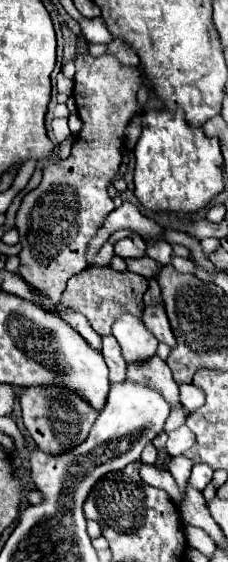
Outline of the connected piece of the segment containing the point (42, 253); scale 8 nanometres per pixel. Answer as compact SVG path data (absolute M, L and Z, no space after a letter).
M80 34L76 38L76 76L74 76L74 100L78 108L78 116L82 120L82 130L76 134L72 152L66 160L56 162L54 166L44 168L44 178L36 190L30 190L24 198L22 204L16 212L16 228L20 232L20 244L22 252L20 256L20 270L18 274L36 290L44 292L52 304L56 304L66 290L66 282L74 276L80 274L88 262L86 262L86 252L90 240L96 236L96 232L102 228L104 218L116 208L112 198L108 196L108 186L114 182L120 162L122 162L122 152L124 152L124 138L126 138L126 128L128 124L136 118L142 116L144 106L138 104L138 90L142 86L142 72L136 66L124 66L116 56L104 54L100 58L90 56L88 50L90 42Z

